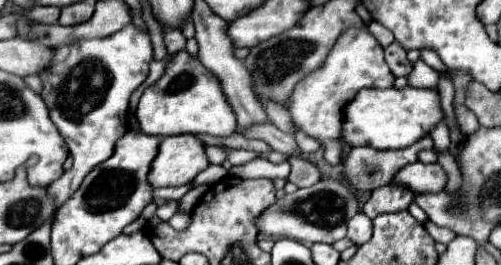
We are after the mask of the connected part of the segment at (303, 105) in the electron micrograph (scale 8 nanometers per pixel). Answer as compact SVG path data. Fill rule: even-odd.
M350 28L346 30L338 42L334 44L334 48L330 50L326 62L308 74L308 78L302 78L288 102L286 102L286 110L292 116L292 124L296 126L296 130L318 138L320 146L324 148L324 158L336 166L342 162L342 144L340 144L340 136L342 136L342 112L346 108L346 104L362 90L362 88L392 88L394 82L394 74L390 72L390 68L384 62L384 50L382 46L376 42L376 38L368 32L368 28Z

